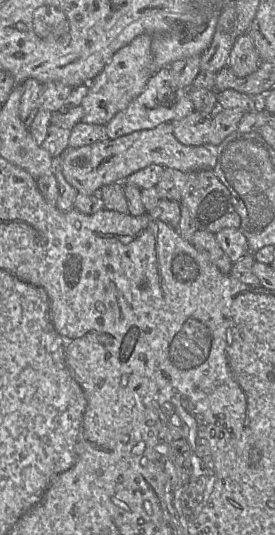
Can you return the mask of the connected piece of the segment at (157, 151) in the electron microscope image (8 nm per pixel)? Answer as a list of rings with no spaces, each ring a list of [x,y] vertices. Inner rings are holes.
[[[162,123],[153,129],[135,131],[116,139],[108,139],[79,148],[69,147],[58,159],[58,165],[66,181],[72,185],[77,192],[84,194],[99,194],[103,186],[113,183],[126,183],[125,180],[131,174],[153,164],[189,173],[201,170],[213,171],[217,163],[216,152],[212,147],[208,145],[188,146],[180,143],[174,136],[173,123]]]

